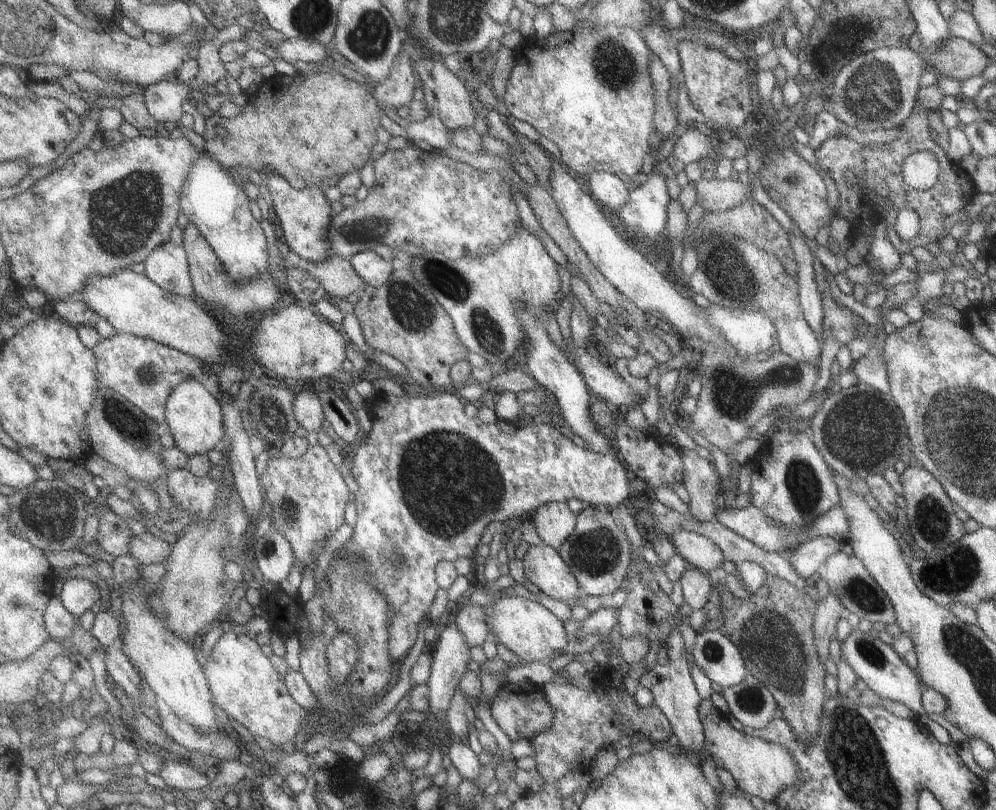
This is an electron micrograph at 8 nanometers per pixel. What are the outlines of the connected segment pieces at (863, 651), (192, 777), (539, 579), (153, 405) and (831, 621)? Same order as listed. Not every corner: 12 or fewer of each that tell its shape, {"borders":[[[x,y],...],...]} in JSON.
{"borders":[[[858,628],[842,658],[879,698],[916,716],[921,679],[889,644]],[[164,760],[159,776],[175,793],[210,787],[202,769]],[[546,544],[526,550],[527,581],[569,606],[579,585],[560,554]],[[126,332],[95,352],[101,385],[160,423],[199,357]],[[830,592],[818,598],[813,619],[815,646],[829,656],[837,624],[846,613]]]}

